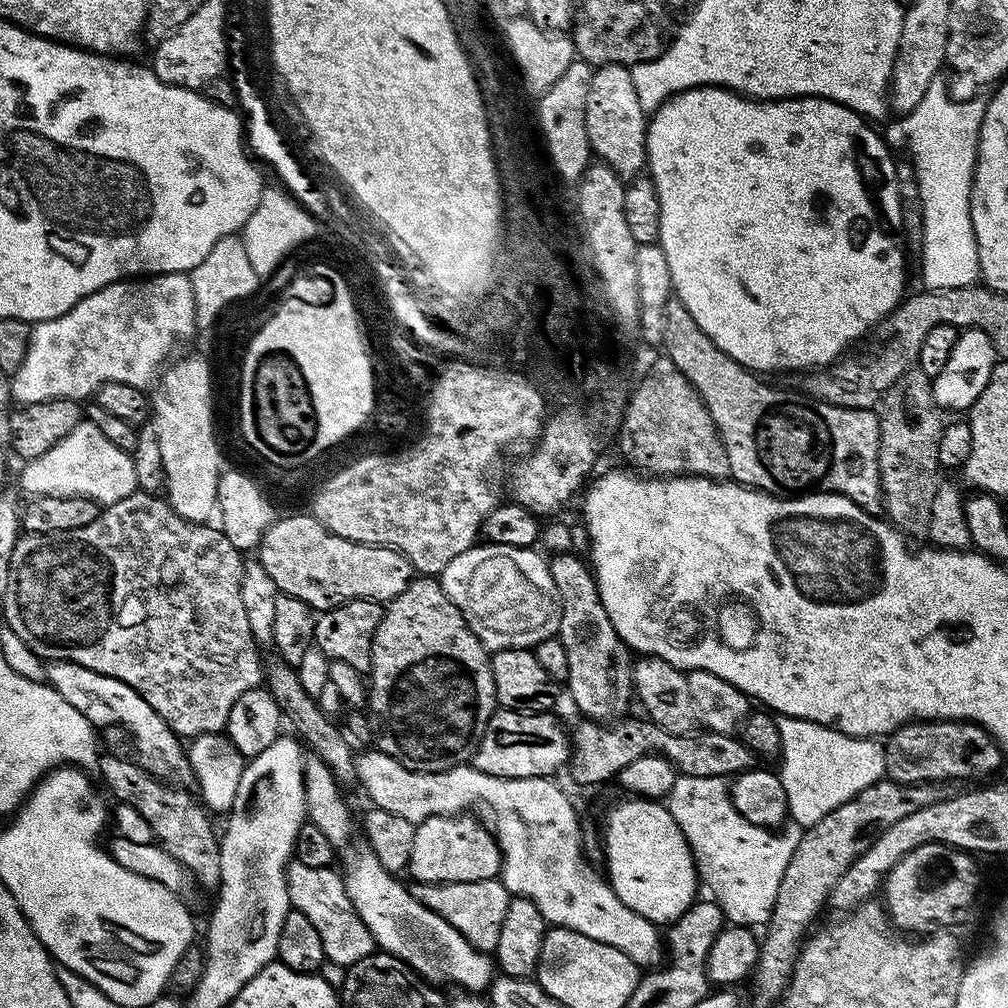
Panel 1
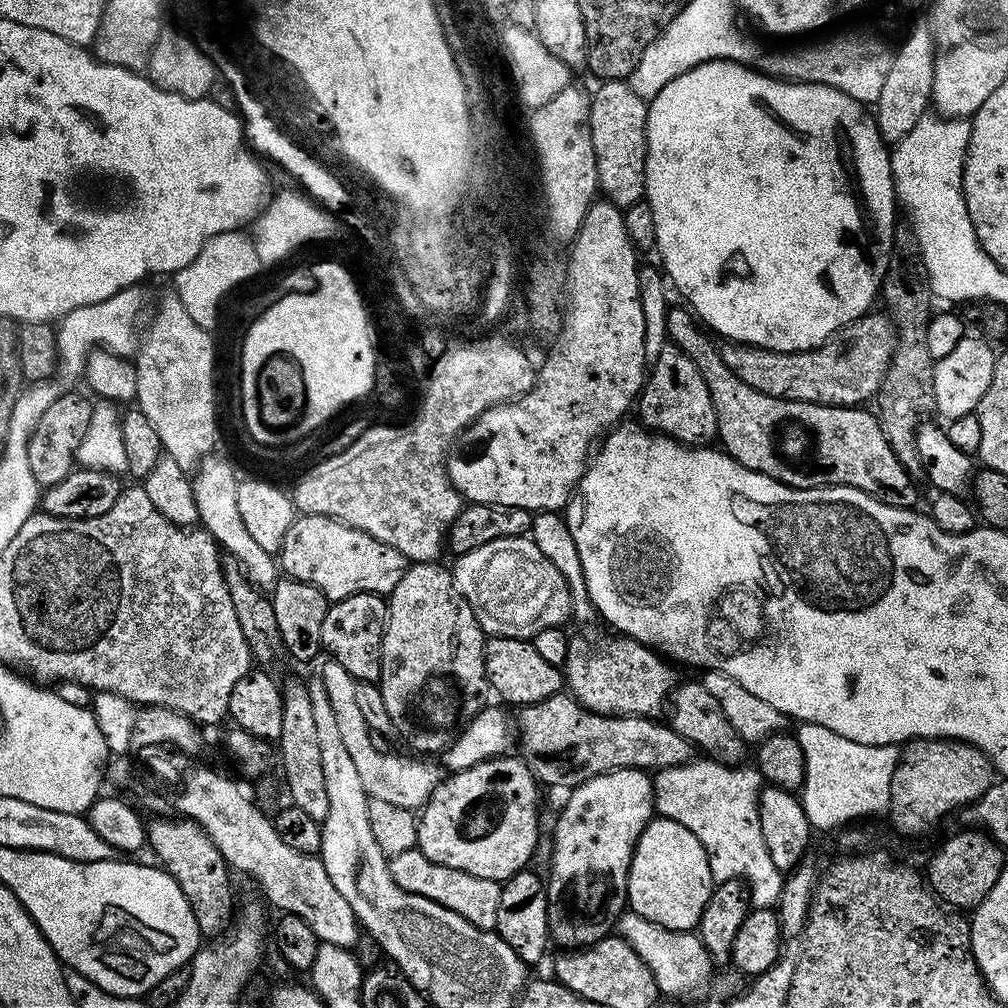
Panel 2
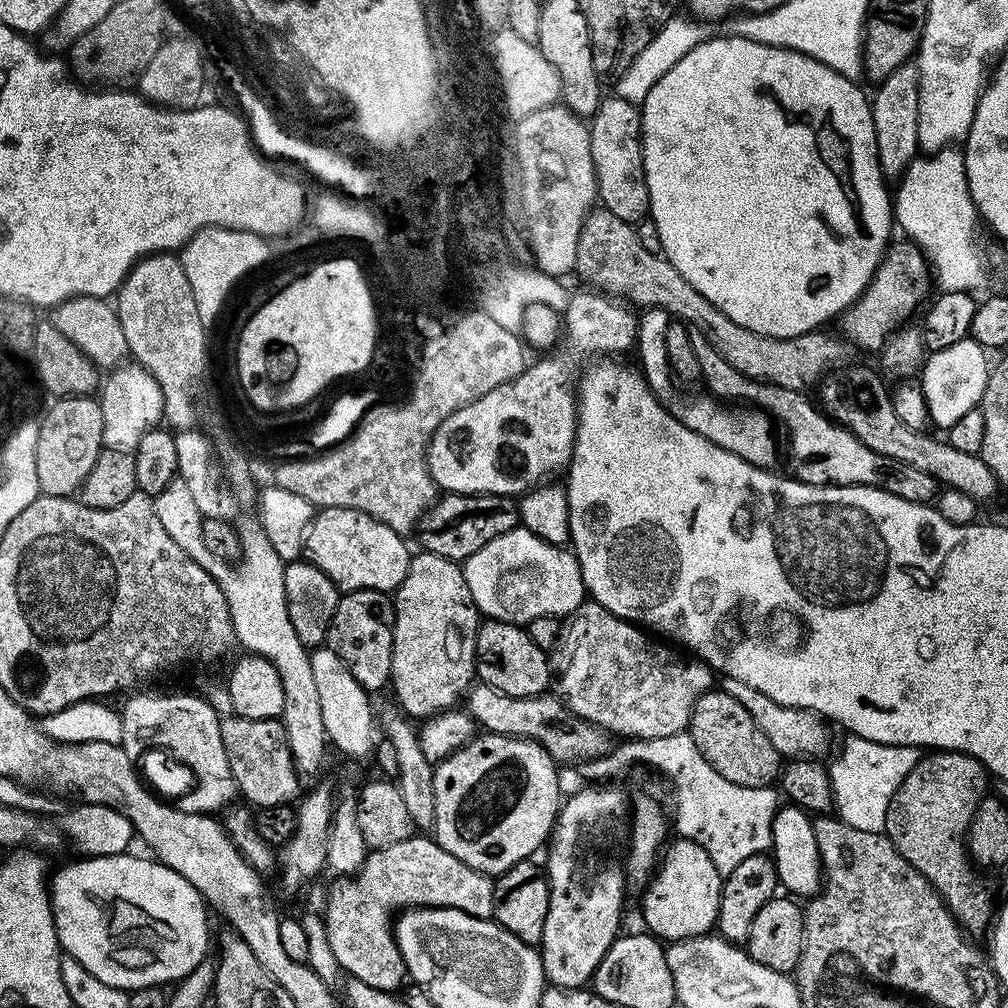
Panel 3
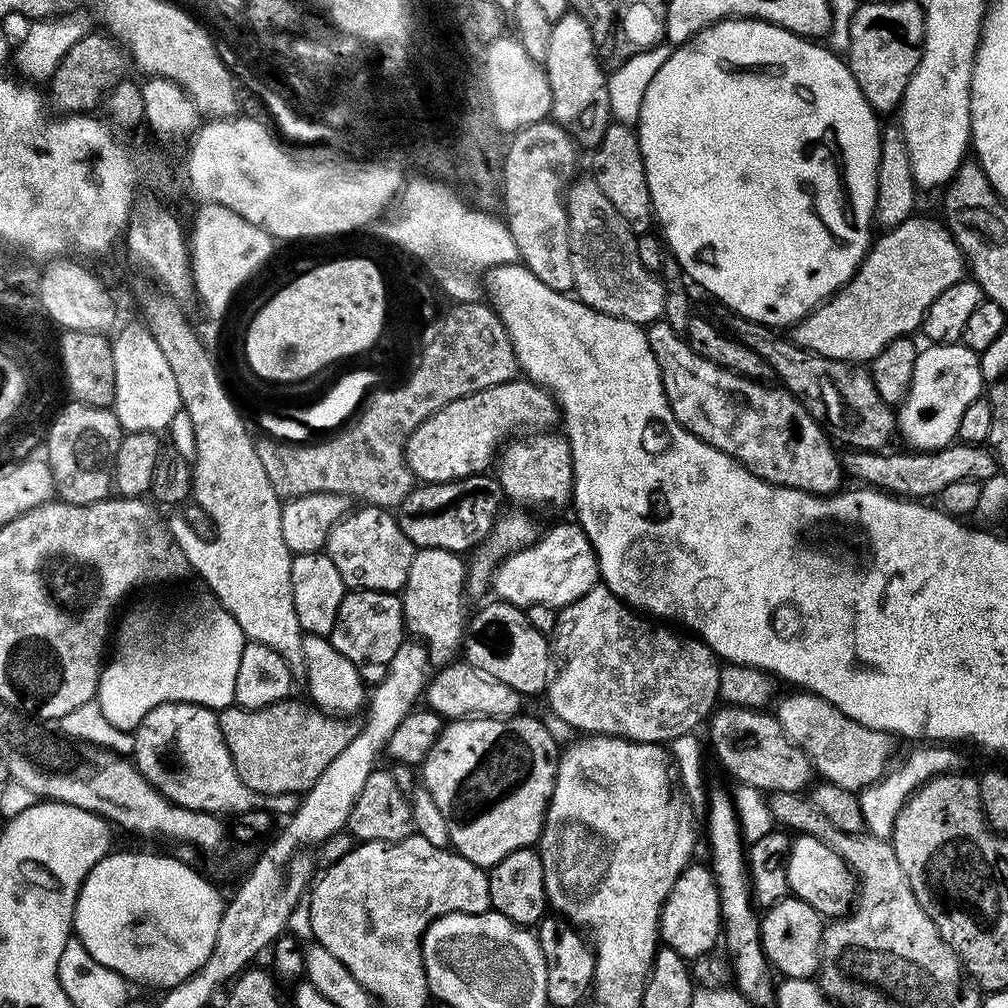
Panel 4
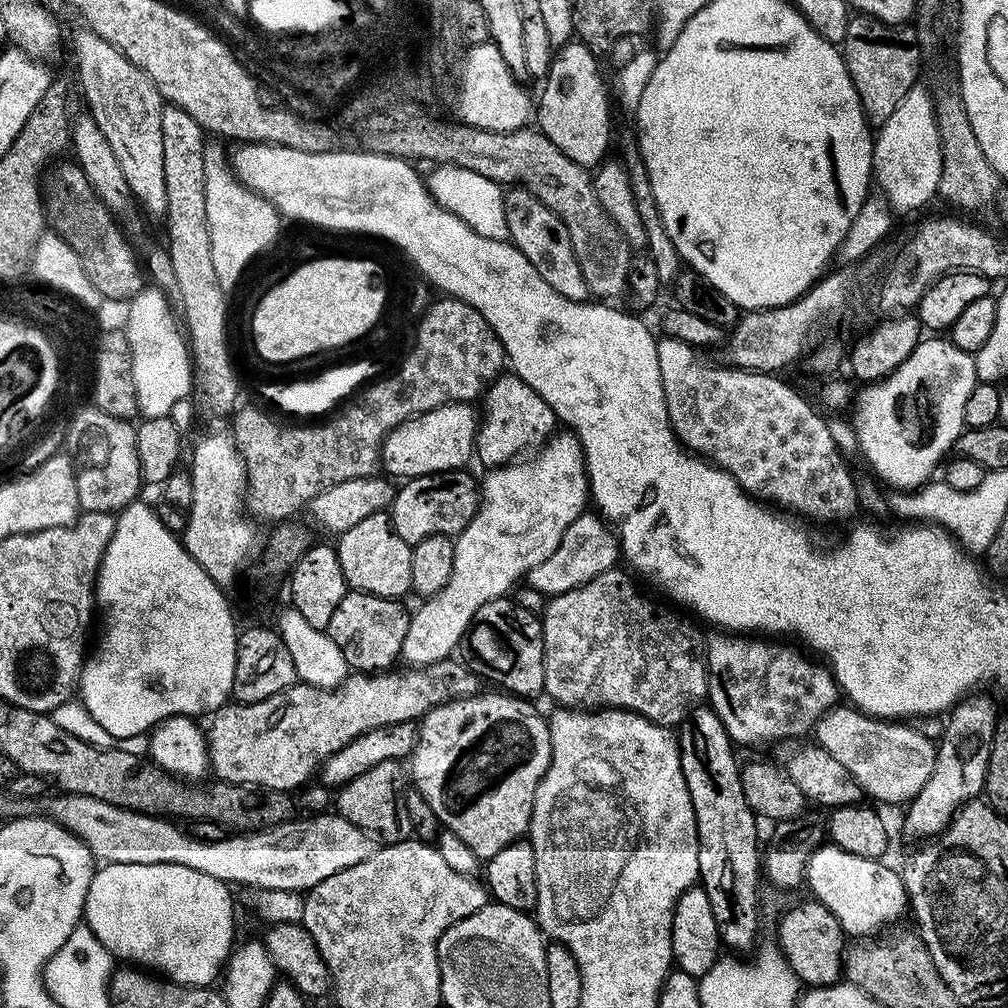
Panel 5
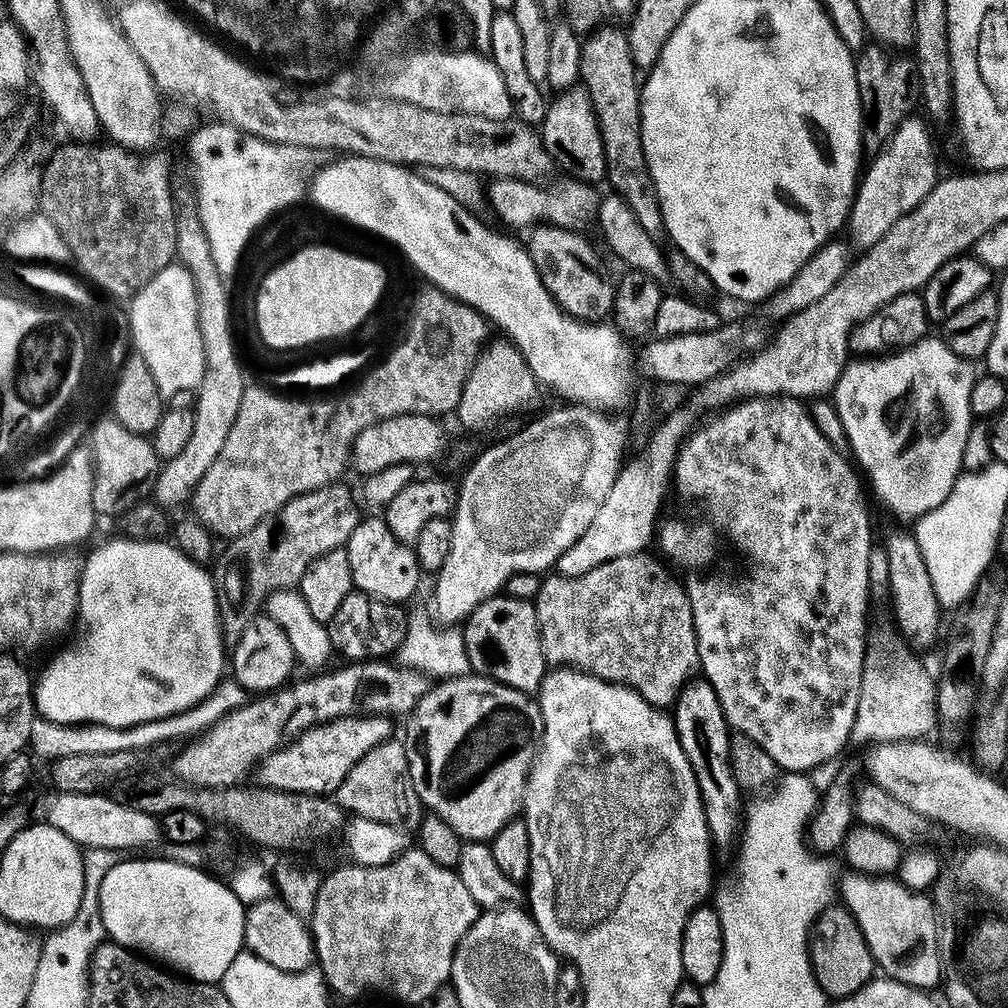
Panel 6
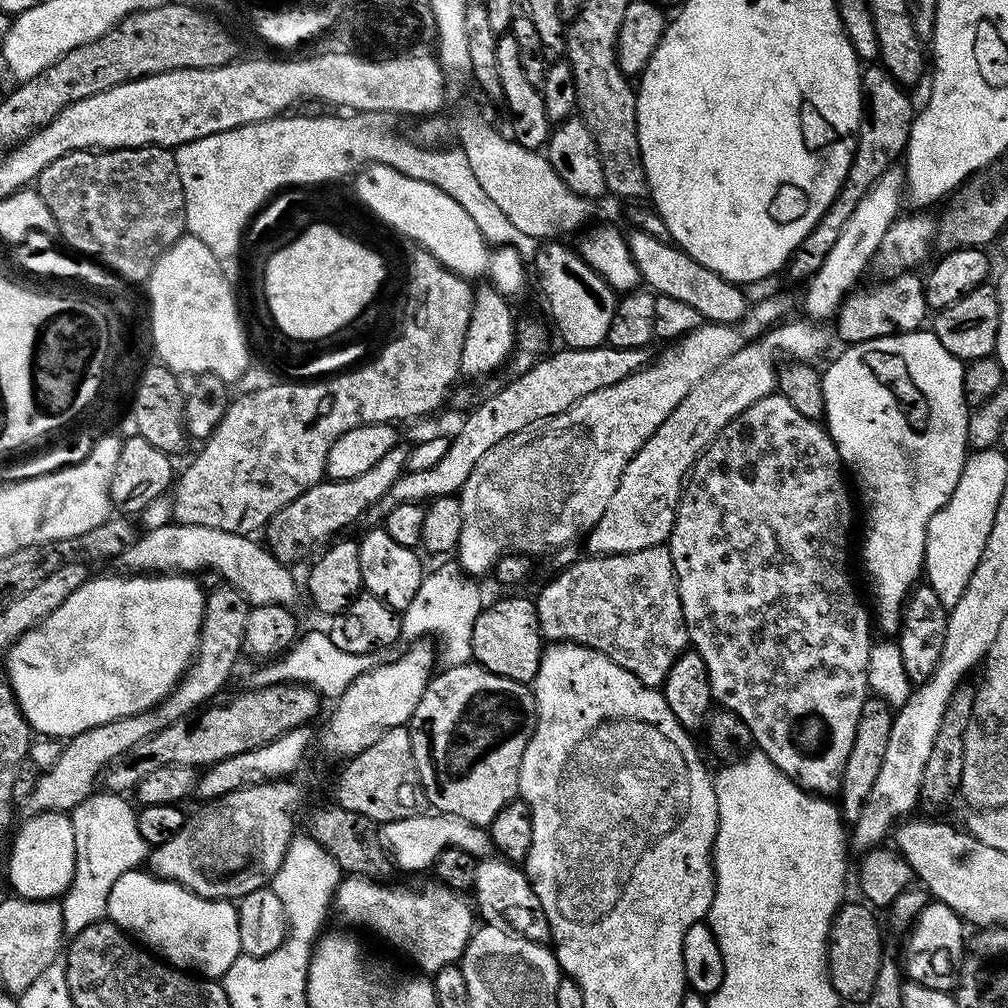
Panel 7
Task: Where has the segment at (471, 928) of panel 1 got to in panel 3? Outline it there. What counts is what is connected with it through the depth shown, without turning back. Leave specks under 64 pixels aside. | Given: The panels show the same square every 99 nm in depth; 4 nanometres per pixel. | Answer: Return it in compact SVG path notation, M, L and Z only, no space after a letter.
M413 834L402 842L394 842L394 846L371 849L365 855L360 869L351 878L337 879L340 881L329 890L328 905L325 906L324 912L322 911L326 938L330 938L330 948L334 950L334 958L338 958L341 969L351 979L366 982L366 986L374 986L383 992L395 993L396 987L406 980L403 960L384 960L384 939L393 935L394 913L397 910L453 908L471 916L485 918L491 917L494 910L493 877L466 866L466 862L458 862L458 858L442 850L442 846L436 843L435 839L428 837L427 840L424 836L427 835Z

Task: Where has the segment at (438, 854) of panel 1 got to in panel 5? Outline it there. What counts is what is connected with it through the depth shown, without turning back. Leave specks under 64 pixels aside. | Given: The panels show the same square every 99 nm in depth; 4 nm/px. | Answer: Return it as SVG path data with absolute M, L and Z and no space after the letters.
M481 690L475 696L451 700L427 712L423 720L419 721L416 745L410 757L410 763L412 763L412 768L410 764L411 783L430 804L430 809L434 810L441 825L447 831L458 834L458 838L462 838L462 842L466 842L466 846L470 846L470 850L474 850L476 857L484 862L491 860L494 854L498 854L498 850L502 850L502 846L510 846L515 840L521 839L527 833L528 824L532 821L532 807L534 806L534 794L538 790L538 782L542 782L546 770L552 764L552 743L550 742L550 730L545 713L540 713L532 705L535 703L531 699L514 696L503 690L492 691L496 692Z

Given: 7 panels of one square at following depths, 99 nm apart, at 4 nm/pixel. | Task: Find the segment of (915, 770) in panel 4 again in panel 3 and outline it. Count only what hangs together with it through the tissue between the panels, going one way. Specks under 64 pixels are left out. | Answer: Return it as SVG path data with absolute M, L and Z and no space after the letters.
M847 735L834 760L828 764L832 780L833 803L837 816L856 830L884 832L886 810L890 798L898 790L910 770L917 765L921 749L870 742L861 736Z

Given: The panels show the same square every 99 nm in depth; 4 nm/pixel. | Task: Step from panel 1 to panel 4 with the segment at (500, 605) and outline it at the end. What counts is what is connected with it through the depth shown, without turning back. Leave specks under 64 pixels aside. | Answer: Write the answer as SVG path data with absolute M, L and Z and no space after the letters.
M556 524L543 536L544 533L526 547L509 552L497 563L500 564L497 568L495 565L490 576L491 591L496 591L495 599L522 609L545 604L559 610L597 587L600 567L596 561L596 552L579 524Z

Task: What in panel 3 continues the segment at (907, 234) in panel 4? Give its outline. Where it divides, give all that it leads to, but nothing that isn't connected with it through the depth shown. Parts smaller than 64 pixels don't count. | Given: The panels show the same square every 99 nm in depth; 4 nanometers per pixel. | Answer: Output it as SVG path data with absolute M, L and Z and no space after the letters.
M911 239L898 240L889 243L888 251L880 259L880 265L864 293L838 317L838 325L840 324L841 328L839 331L843 339L849 345L857 344L860 348L869 348L872 354L879 353L889 336L897 328L903 328L909 323L913 319L916 307L929 299L930 265L927 256L919 245L912 243Z

